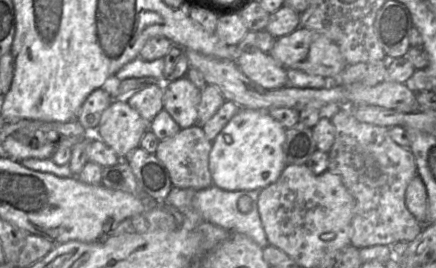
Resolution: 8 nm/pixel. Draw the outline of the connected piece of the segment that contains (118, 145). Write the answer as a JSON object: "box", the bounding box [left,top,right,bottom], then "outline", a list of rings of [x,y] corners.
{"box":[95,100,149,160],"outline":[[[113,100],[103,112],[95,133],[117,156],[125,160],[139,147],[148,130],[149,123],[126,100]]]}

